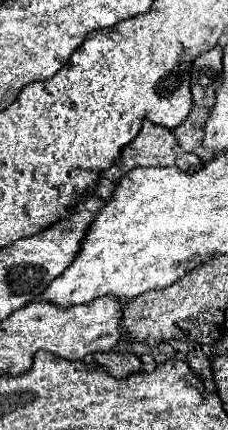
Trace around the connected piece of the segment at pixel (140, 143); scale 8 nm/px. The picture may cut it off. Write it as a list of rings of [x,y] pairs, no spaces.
[[[143,120],[143,126],[141,126],[137,138],[131,140],[127,146],[123,146],[121,156],[113,162],[111,168],[103,170],[101,176],[103,176],[103,178],[109,178],[109,180],[113,180],[113,182],[117,182],[123,174],[127,174],[129,170],[133,170],[133,168],[137,168],[137,166],[177,166],[177,168],[183,170],[183,172],[189,172],[189,170],[191,170],[191,172],[197,172],[203,164],[201,164],[199,156],[189,154],[189,152],[183,152],[183,150],[179,148],[179,144],[177,144],[175,136],[171,134],[171,130],[167,130],[167,128],[163,128],[163,126],[157,126],[157,124],[151,124],[149,120]]]

